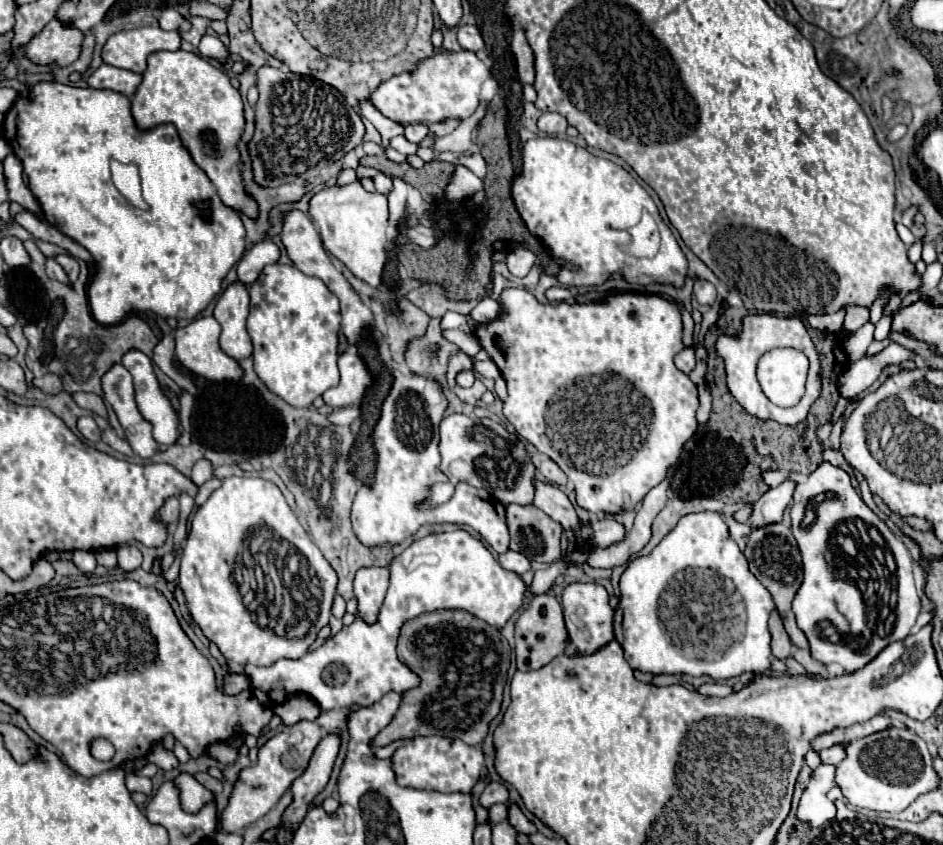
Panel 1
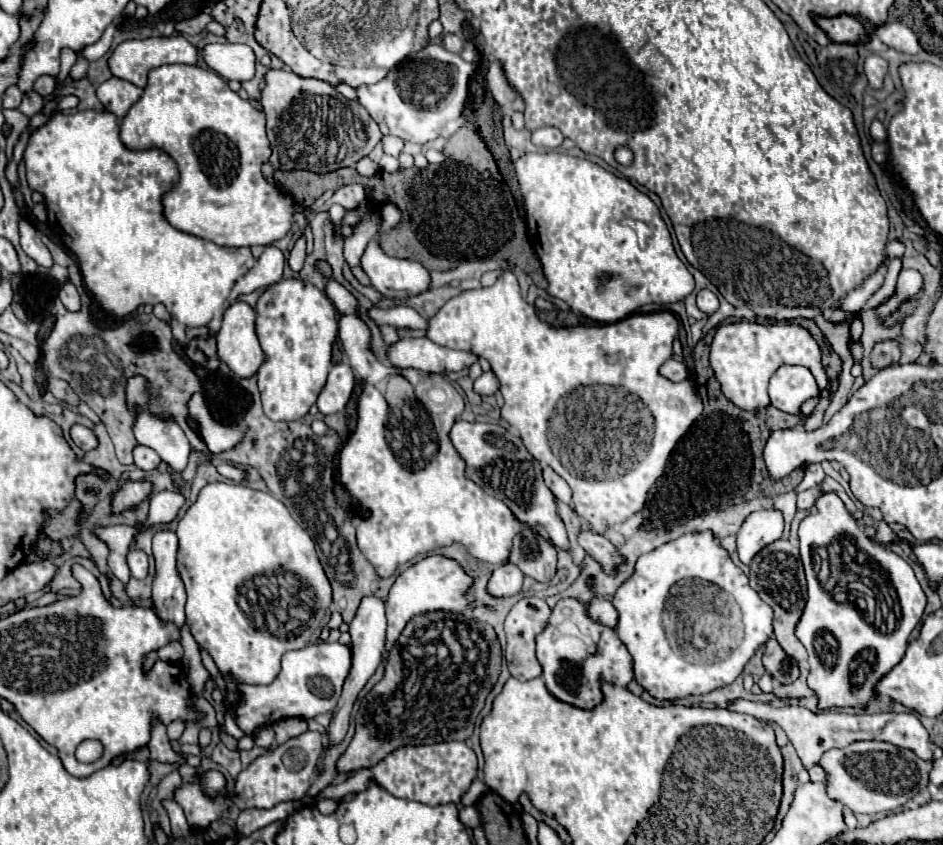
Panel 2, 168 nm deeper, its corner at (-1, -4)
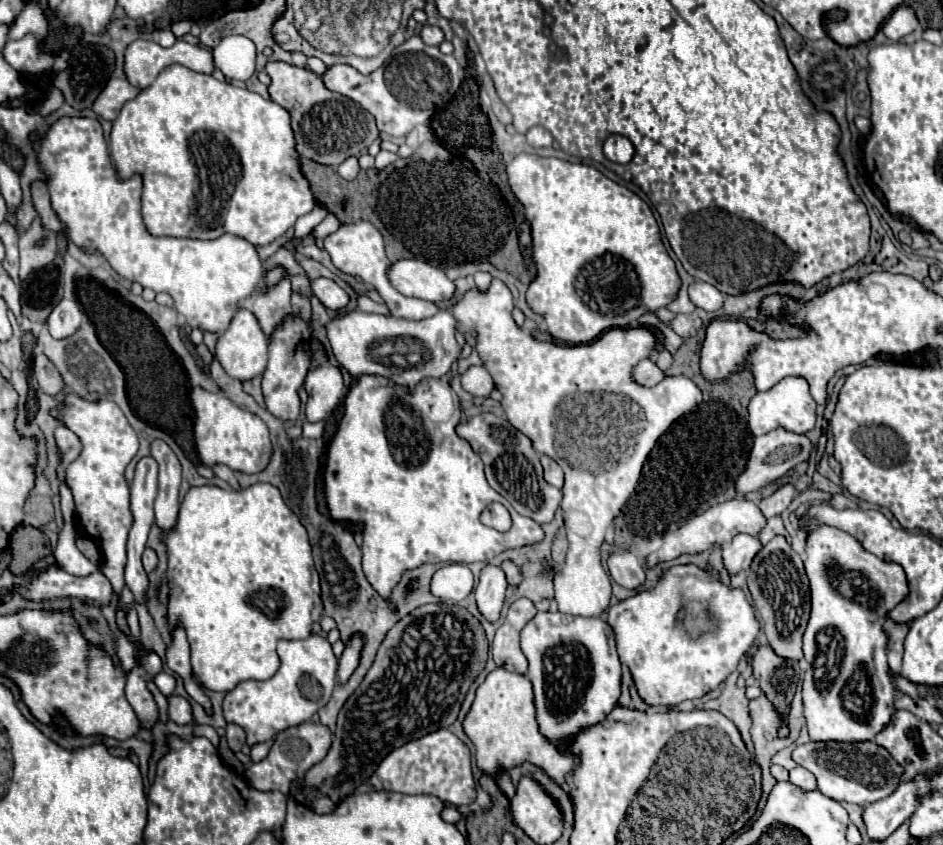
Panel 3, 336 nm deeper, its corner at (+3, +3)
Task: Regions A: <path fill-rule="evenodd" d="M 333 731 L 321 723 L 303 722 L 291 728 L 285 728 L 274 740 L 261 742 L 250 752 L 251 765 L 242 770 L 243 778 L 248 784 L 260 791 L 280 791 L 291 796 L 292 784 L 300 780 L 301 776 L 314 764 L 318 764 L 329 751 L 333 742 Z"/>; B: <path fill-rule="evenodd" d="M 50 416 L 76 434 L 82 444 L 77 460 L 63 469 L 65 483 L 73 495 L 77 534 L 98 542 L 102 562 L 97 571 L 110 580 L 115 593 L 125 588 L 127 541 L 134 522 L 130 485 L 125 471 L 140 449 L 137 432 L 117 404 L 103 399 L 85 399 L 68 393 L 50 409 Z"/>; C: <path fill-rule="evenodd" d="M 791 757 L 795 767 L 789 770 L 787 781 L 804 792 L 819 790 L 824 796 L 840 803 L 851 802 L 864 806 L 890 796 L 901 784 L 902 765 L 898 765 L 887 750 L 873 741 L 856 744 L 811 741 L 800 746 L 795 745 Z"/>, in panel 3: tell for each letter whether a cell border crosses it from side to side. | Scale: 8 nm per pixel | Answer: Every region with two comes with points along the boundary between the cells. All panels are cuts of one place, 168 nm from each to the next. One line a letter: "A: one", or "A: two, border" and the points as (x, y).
A: two, border (272, 741), (265, 756), (260, 761), (252, 763)
B: one
C: two, border (795, 765), (804, 767), (813, 776), (817, 789)

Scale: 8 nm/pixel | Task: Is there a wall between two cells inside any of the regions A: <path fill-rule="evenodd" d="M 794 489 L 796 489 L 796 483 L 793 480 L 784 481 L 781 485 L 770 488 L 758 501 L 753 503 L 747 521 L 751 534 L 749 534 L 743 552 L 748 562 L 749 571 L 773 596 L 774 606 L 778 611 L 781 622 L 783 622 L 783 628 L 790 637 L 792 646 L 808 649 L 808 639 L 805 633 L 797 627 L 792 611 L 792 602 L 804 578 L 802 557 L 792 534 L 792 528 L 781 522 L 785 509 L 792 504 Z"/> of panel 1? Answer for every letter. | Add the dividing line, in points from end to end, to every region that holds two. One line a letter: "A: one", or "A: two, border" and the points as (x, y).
A: two, border (781, 522), (766, 526), (751, 530)

